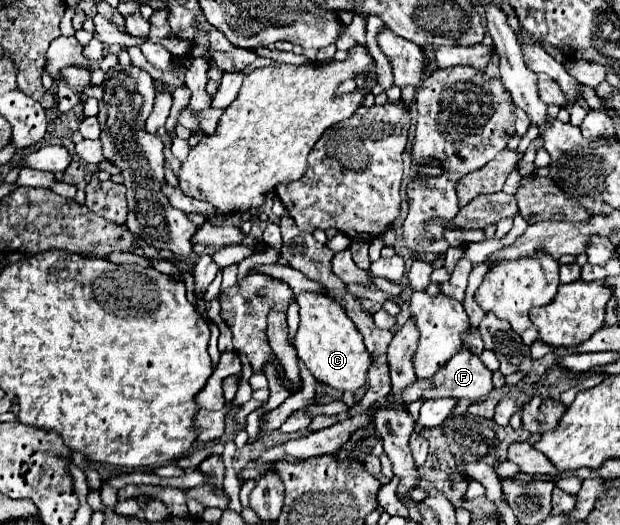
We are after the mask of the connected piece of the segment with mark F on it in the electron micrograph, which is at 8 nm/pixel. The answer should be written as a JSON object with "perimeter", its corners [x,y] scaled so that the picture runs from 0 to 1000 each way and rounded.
{"perimeter":[[[744,667],[737,670],[718,697],[715,705],[708,705],[702,716],[689,720],[689,724],[673,724],[669,731],[663,731],[660,739],[653,739],[647,747],[647,762],[653,770],[663,770],[666,762],[673,758],[715,758],[715,754],[724,754],[724,758],[756,758],[756,762],[776,762],[782,758],[792,743],[795,743],[795,724],[792,724],[792,705],[773,686],[769,674],[756,670],[756,667]]]}

